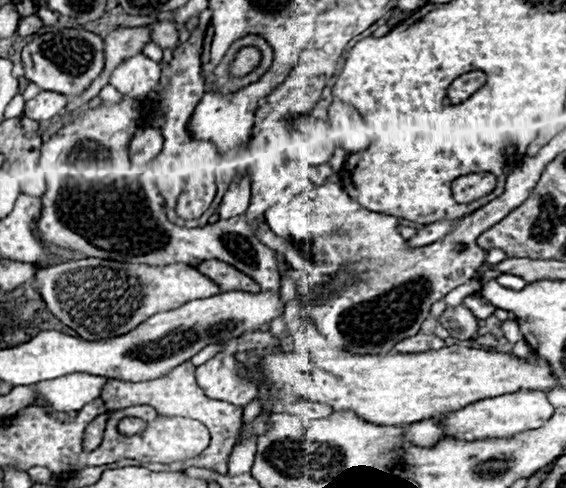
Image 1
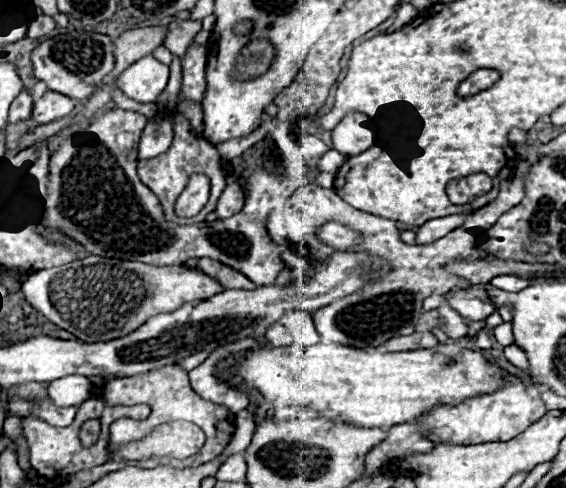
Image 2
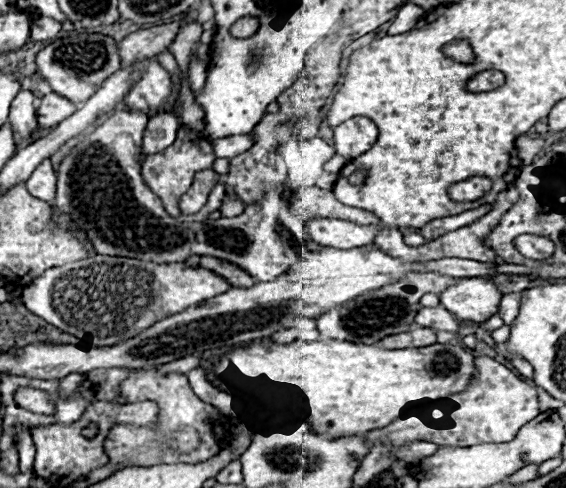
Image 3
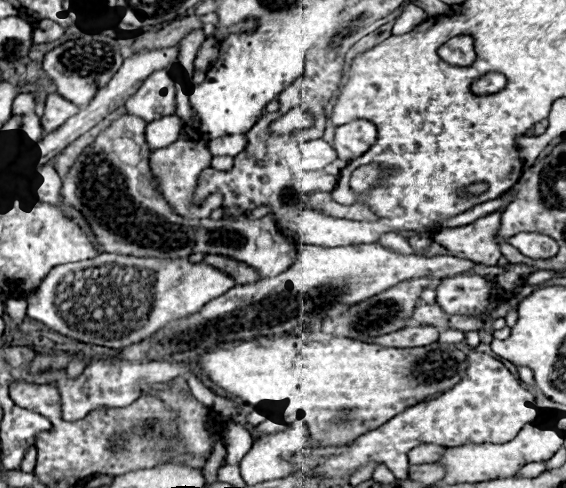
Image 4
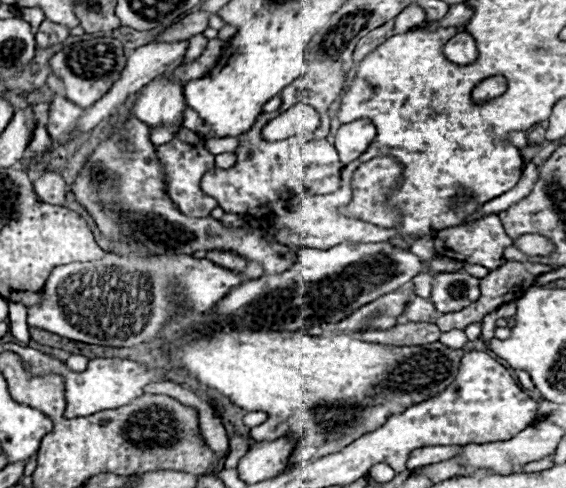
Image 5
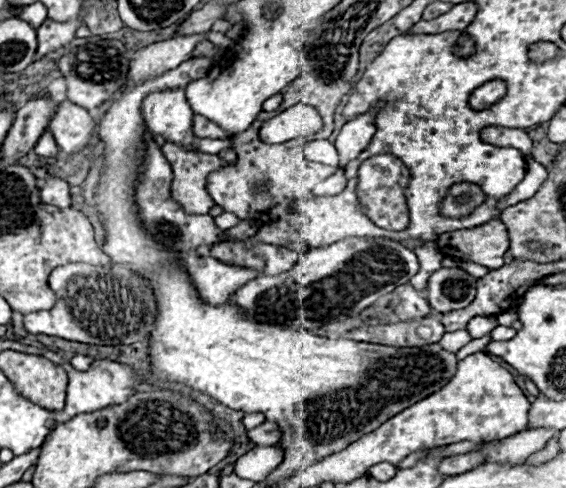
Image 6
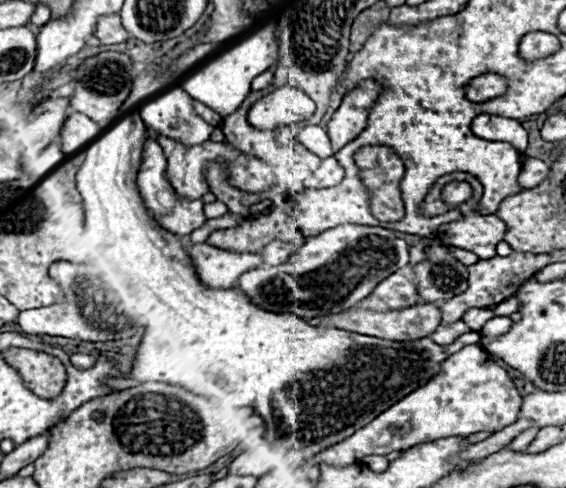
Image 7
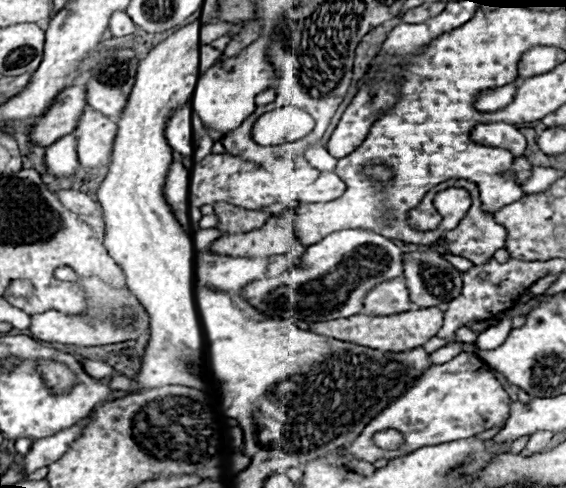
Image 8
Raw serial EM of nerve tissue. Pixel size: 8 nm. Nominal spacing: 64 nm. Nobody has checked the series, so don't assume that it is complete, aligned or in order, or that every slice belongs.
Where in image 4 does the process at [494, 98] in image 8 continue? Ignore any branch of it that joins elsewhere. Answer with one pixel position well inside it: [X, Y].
[491, 83]

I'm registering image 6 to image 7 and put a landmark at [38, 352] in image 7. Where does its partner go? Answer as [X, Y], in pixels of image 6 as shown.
[40, 357]

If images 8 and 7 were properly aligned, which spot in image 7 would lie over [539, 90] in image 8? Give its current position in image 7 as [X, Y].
[539, 81]

